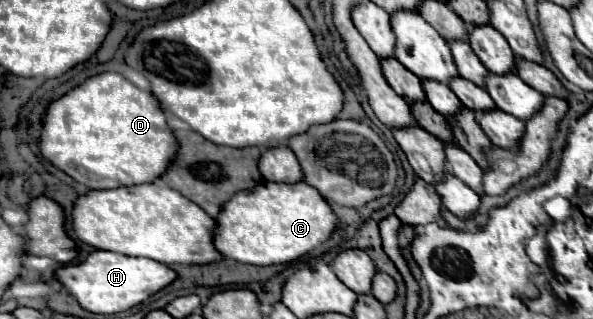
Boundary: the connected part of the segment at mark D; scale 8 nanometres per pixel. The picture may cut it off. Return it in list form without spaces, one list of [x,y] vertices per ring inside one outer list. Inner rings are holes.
[[[103,72],[55,100],[45,116],[39,148],[47,160],[93,190],[137,186],[155,182],[177,158],[177,138],[167,124],[167,114],[149,90],[141,90],[117,72]]]

